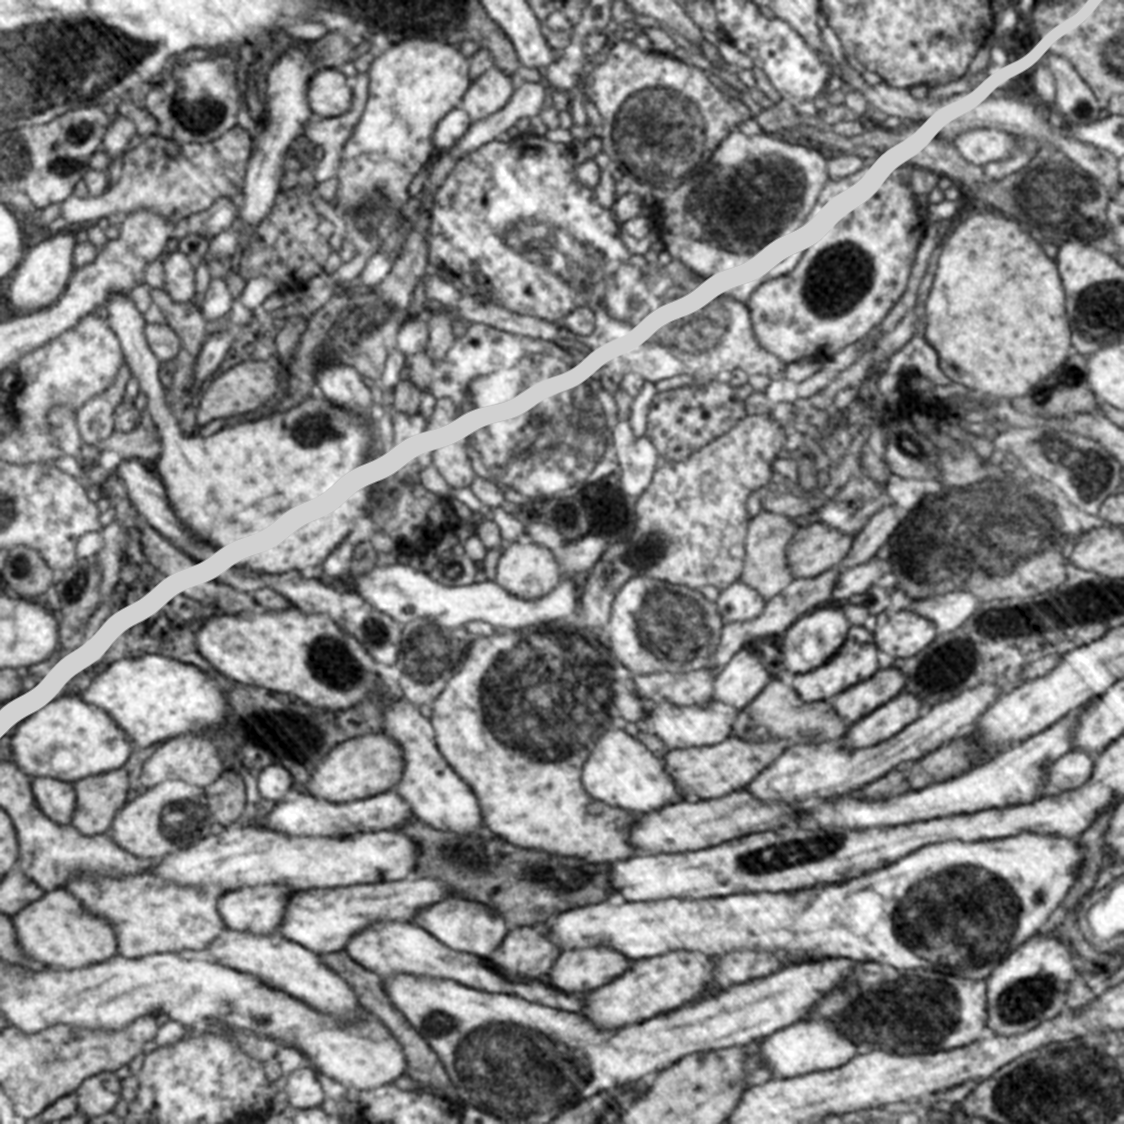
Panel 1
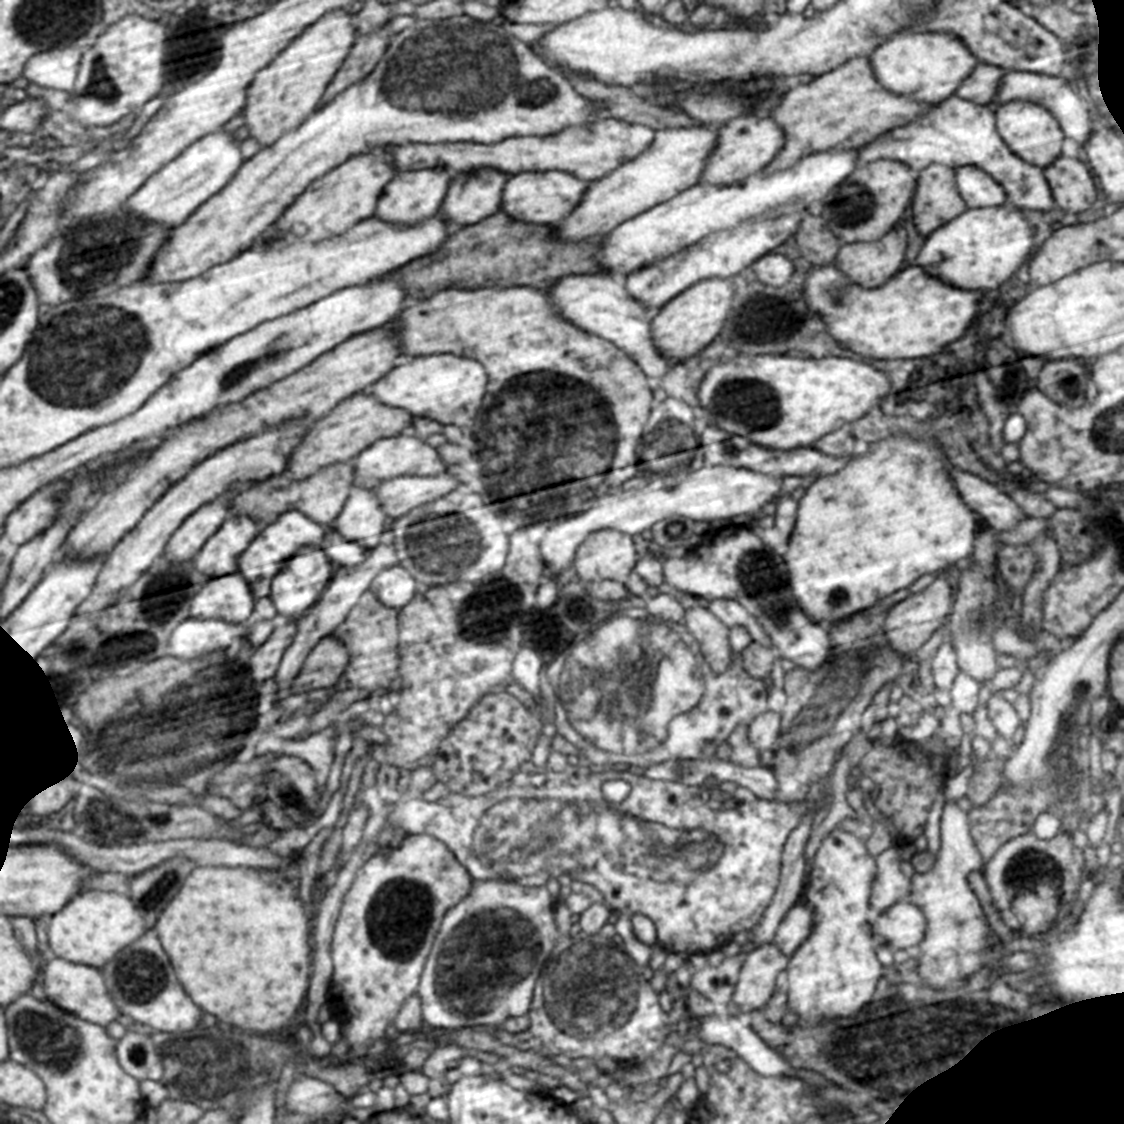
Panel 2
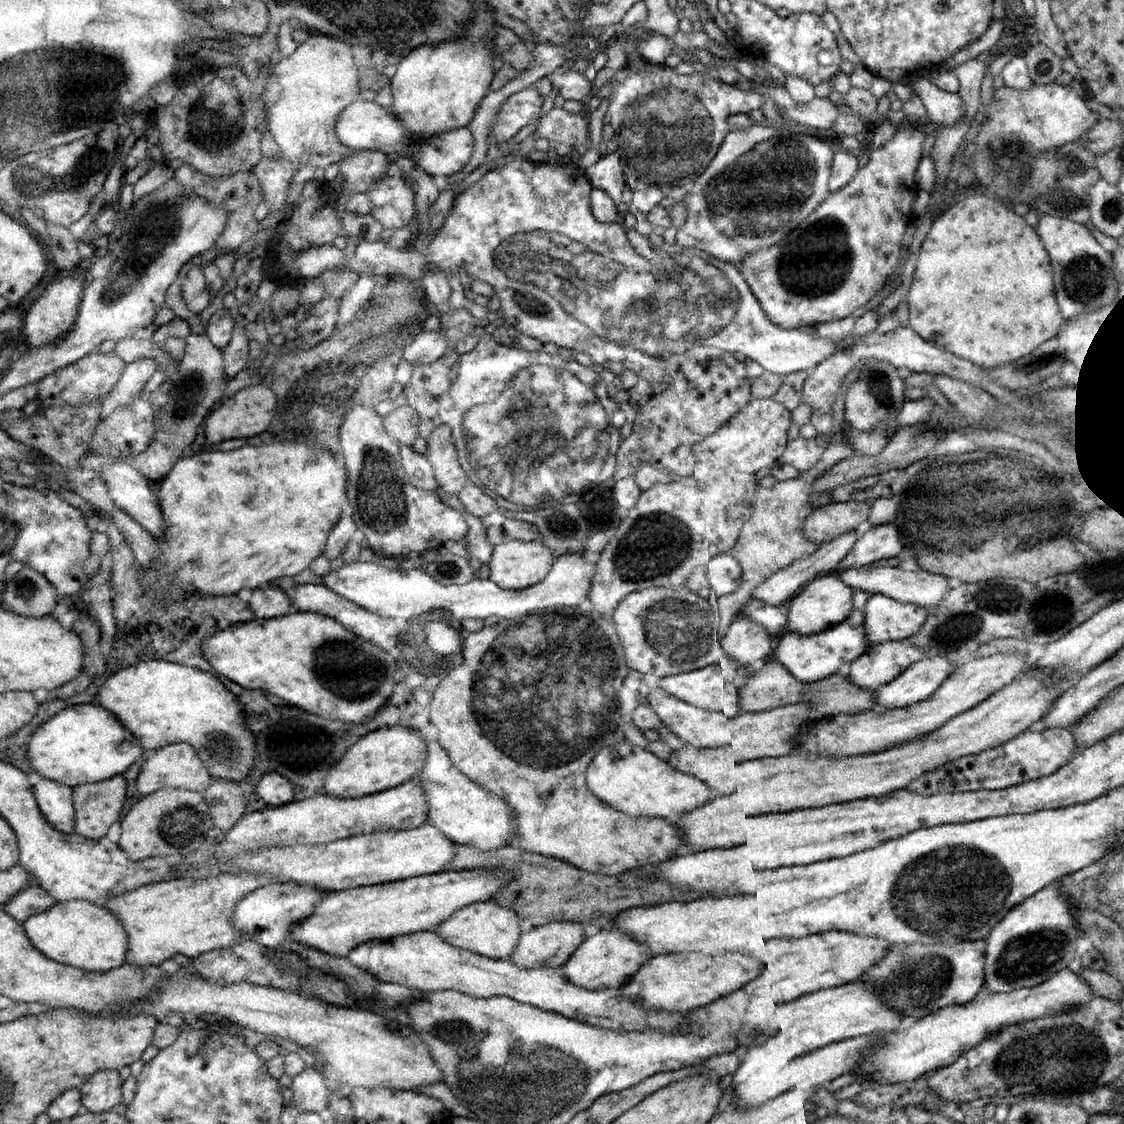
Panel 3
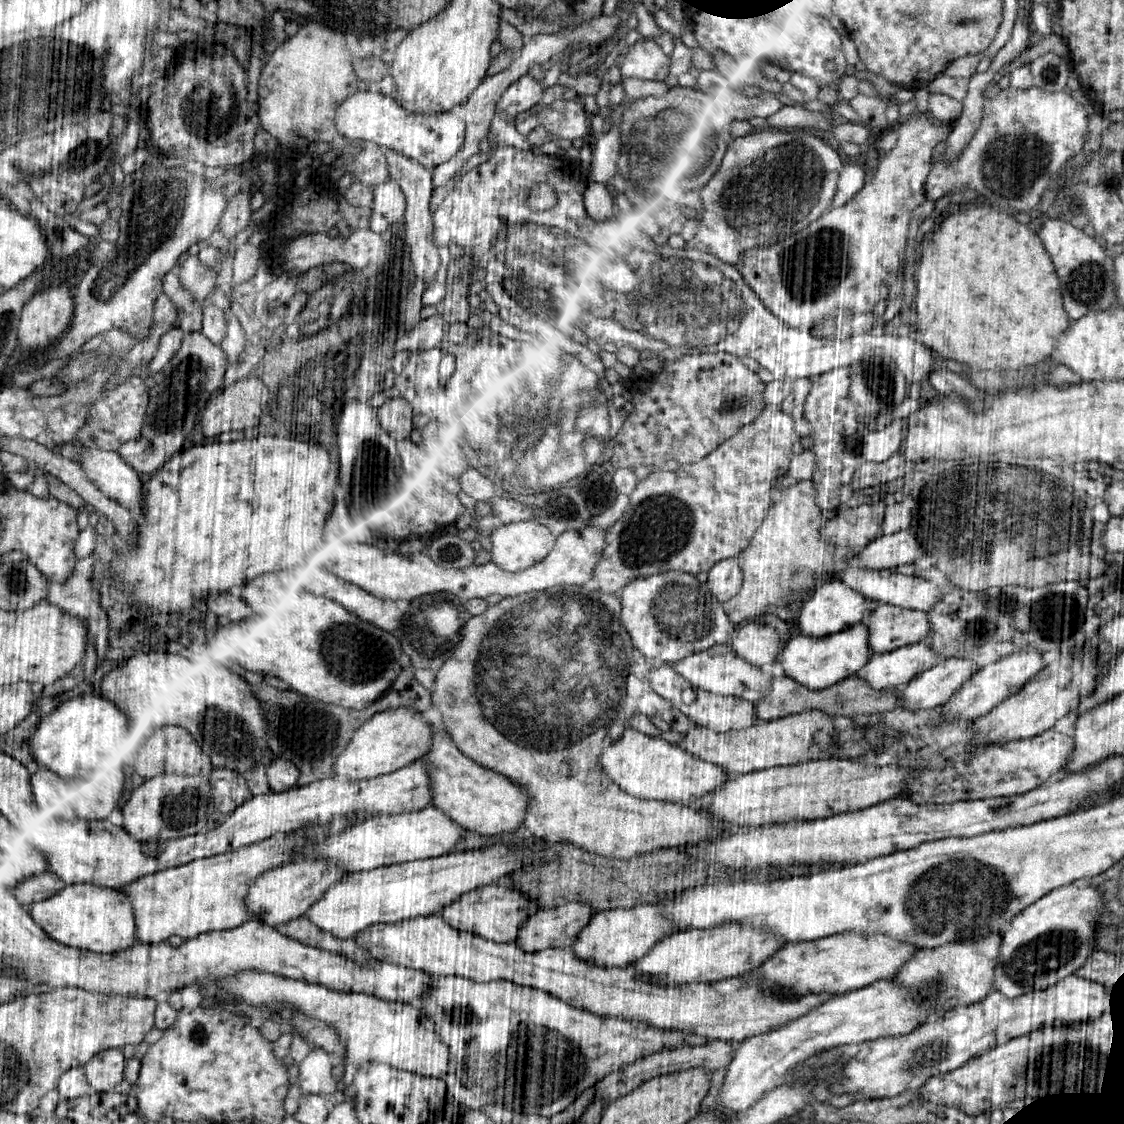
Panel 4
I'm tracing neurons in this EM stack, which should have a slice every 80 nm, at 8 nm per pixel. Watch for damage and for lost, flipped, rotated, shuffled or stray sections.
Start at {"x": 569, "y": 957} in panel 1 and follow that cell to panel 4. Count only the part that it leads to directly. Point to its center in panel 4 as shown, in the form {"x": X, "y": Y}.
{"x": 616, "y": 938}

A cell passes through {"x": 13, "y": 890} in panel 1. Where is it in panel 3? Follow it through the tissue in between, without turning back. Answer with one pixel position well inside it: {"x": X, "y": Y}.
{"x": 35, "y": 901}

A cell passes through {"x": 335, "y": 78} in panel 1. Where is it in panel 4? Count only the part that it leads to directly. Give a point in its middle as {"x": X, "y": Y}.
{"x": 432, "y": 140}

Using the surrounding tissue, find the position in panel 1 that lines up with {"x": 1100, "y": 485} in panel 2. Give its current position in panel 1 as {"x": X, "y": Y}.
{"x": 22, "y": 464}

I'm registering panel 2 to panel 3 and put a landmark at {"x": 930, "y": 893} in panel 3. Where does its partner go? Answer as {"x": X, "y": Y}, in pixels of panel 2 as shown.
{"x": 103, "y": 348}

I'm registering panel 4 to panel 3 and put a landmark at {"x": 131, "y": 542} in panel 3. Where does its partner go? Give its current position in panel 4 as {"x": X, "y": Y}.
{"x": 124, "y": 533}

